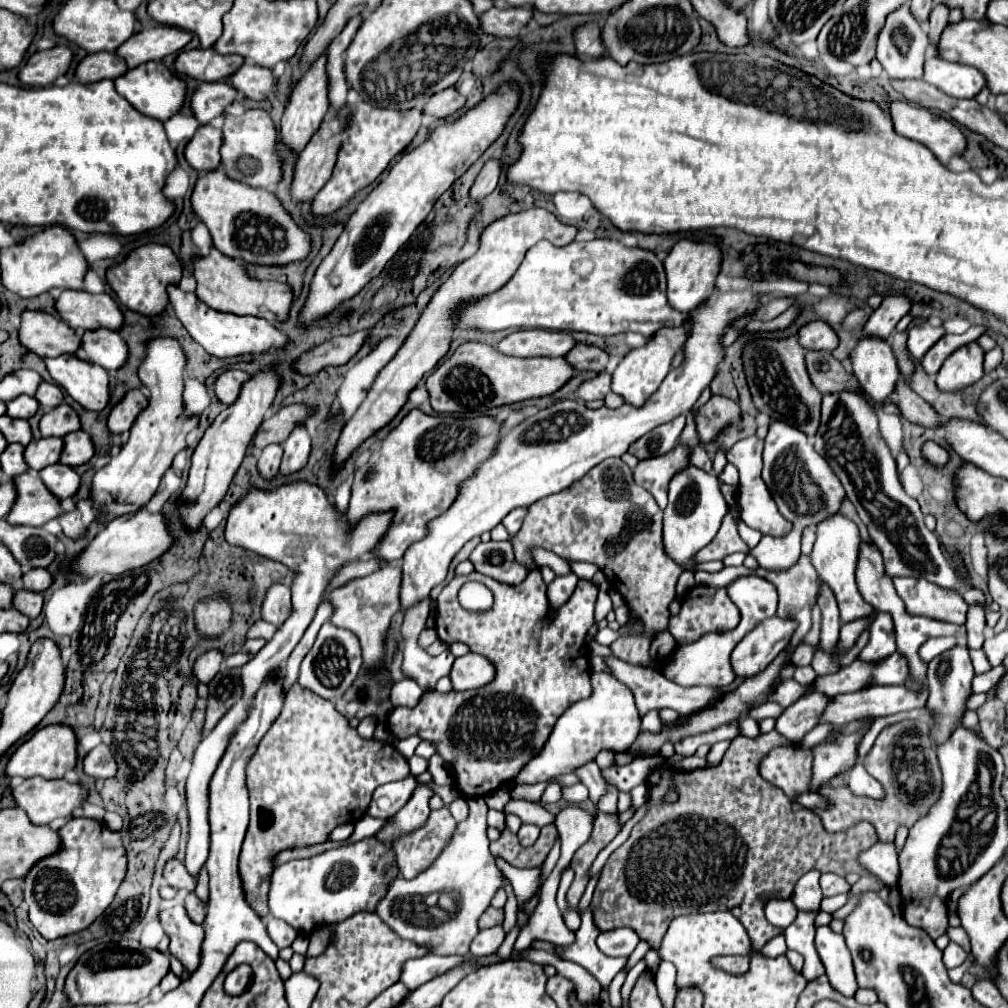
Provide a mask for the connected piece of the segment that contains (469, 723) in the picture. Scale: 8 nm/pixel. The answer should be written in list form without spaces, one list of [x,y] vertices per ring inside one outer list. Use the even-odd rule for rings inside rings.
[[[531,570],[529,578],[525,578],[523,584],[519,586],[503,586],[501,582],[495,582],[479,572],[471,572],[469,576],[455,576],[445,588],[443,592],[439,594],[437,598],[437,616],[435,616],[435,624],[437,624],[437,634],[441,640],[445,640],[447,644],[453,644],[453,642],[463,642],[471,648],[471,652],[477,652],[477,654],[483,654],[487,658],[491,658],[491,662],[495,662],[495,680],[489,682],[487,686],[479,688],[479,690],[467,690],[465,694],[459,694],[459,692],[449,692],[449,694],[441,694],[441,692],[435,692],[435,690],[429,690],[423,694],[419,706],[407,710],[407,708],[395,708],[389,716],[389,732],[395,736],[395,738],[407,738],[407,736],[413,736],[413,734],[419,734],[421,740],[427,740],[431,742],[437,752],[453,766],[453,772],[457,774],[457,780],[455,780],[455,786],[459,788],[459,792],[465,796],[465,798],[473,798],[473,796],[487,796],[491,792],[495,792],[499,788],[499,784],[505,784],[509,782],[529,760],[531,756],[535,756],[539,752],[539,748],[543,746],[543,742],[547,740],[549,732],[553,730],[555,722],[559,720],[559,716],[571,706],[575,704],[577,700],[583,700],[583,698],[589,698],[591,696],[591,666],[589,666],[589,650],[587,650],[587,642],[585,642],[585,634],[589,630],[589,626],[595,622],[593,620],[593,606],[595,606],[595,600],[597,600],[597,586],[593,582],[587,582],[587,580],[579,580],[577,582],[577,588],[573,592],[573,596],[569,598],[569,602],[565,602],[561,608],[555,610],[555,618],[549,622],[547,616],[551,614],[551,606],[549,606],[549,600],[547,600],[547,594],[545,594],[545,582],[541,578],[541,572],[539,570]],[[469,580],[475,580],[475,582],[483,582],[491,592],[493,592],[493,606],[485,612],[471,612],[471,610],[465,610],[461,604],[457,604],[457,592],[459,588],[469,582]]]

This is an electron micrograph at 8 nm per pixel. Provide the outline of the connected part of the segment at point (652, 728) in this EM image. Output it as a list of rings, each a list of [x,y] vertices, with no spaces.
[[[655,708],[655,710],[651,710],[651,712],[647,712],[643,718],[641,718],[641,732],[651,732],[651,734],[659,734],[661,732],[661,726],[663,726],[663,722],[661,722],[661,716],[659,716],[659,710]]]

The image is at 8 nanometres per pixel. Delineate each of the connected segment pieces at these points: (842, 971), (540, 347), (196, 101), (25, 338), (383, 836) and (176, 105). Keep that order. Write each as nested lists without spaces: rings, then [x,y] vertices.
[[[819,926],[815,936],[815,946],[831,986],[843,996],[849,996],[849,998],[855,996],[859,986],[855,982],[851,956],[843,942],[843,934],[835,934],[829,926]]]
[[[521,330],[513,332],[499,342],[499,352],[507,356],[533,358],[533,356],[565,356],[573,350],[577,340],[567,332],[549,330]]]
[[[203,82],[191,98],[191,108],[199,124],[209,124],[213,118],[223,116],[225,108],[239,98],[239,92],[227,82]]]
[[[23,312],[19,340],[41,358],[77,354],[81,348],[81,334],[45,312]]]
[[[417,784],[411,800],[399,810],[399,814],[395,814],[391,820],[387,820],[387,824],[383,826],[383,830],[375,836],[379,836],[379,840],[383,840],[385,846],[391,844],[393,838],[397,838],[399,834],[407,834],[419,826],[423,826],[423,822],[429,816],[429,800],[431,800],[431,788],[427,784]]]
[[[147,62],[135,70],[127,70],[123,78],[115,80],[115,88],[119,90],[121,96],[125,96],[131,102],[135,110],[159,122],[167,122],[171,116],[175,116],[183,108],[187,94],[187,82],[179,78],[175,72],[171,72],[167,66],[163,66],[161,62]]]

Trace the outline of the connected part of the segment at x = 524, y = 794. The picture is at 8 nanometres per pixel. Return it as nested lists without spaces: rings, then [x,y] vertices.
[[[539,782],[539,784],[535,784],[535,786],[515,786],[511,798],[517,798],[517,800],[525,798],[525,800],[537,802],[537,800],[541,798],[541,794],[545,792],[547,786],[549,786],[549,782]]]

